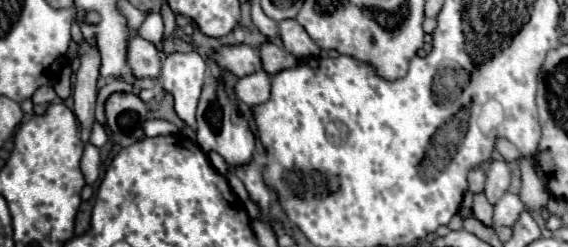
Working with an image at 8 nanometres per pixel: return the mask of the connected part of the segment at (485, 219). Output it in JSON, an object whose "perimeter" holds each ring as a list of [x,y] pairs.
{"perimeter":[[[483,194],[473,196],[473,216],[477,220],[481,220],[489,228],[495,226],[495,222],[493,222],[493,206],[487,202],[487,198]]]}

